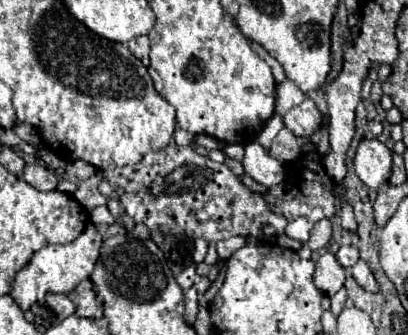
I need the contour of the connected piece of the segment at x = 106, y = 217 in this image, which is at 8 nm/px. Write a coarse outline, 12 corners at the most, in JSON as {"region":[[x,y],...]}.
{"region":[[106,206],[90,210],[94,224],[114,224],[114,216]]}

